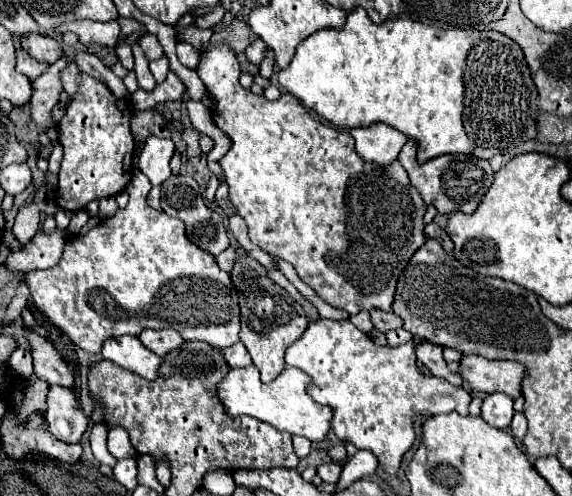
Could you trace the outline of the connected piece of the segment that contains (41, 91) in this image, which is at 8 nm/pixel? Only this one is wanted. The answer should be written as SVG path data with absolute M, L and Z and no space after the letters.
M64 54L56 65L50 65L44 71L44 75L40 75L40 79L36 79L32 83L34 93L32 93L32 99L30 99L30 117L44 131L54 127L52 109L58 105L58 97L60 97L60 91L62 91L60 71L68 65L68 61L69 57Z

